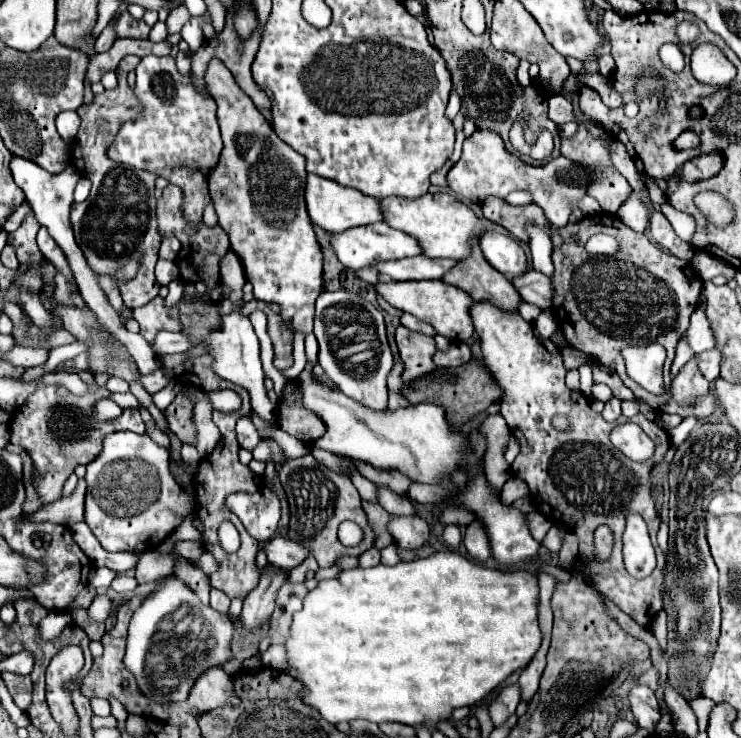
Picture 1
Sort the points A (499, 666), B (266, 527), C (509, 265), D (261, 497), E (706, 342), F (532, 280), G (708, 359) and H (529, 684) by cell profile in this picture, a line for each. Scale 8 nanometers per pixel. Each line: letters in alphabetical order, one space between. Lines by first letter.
A
B D
C
E
F
G
H

